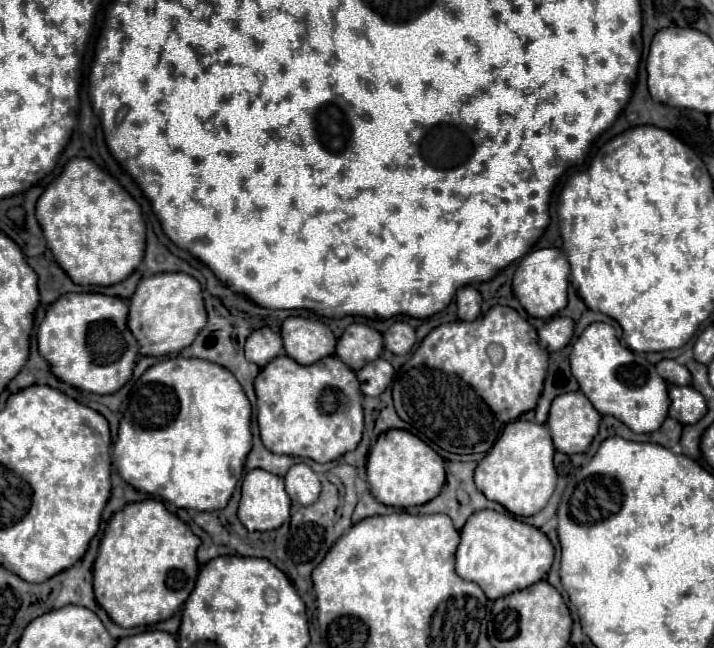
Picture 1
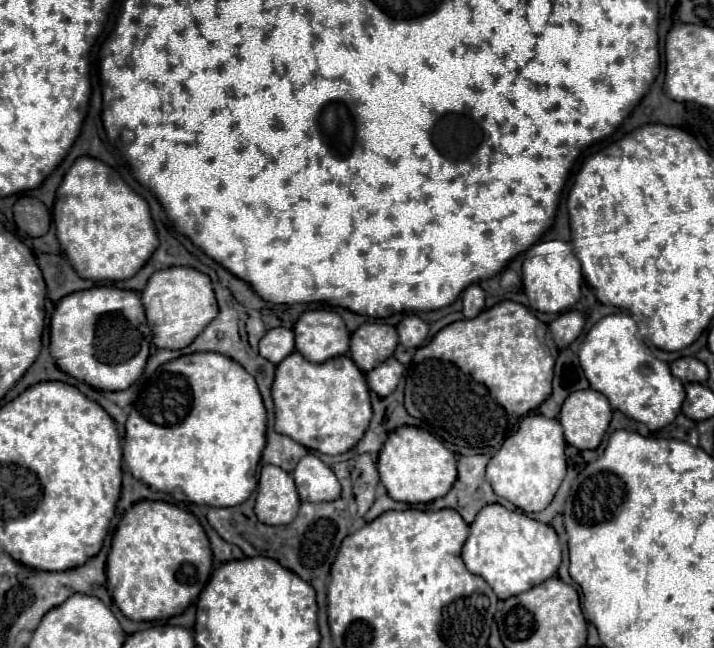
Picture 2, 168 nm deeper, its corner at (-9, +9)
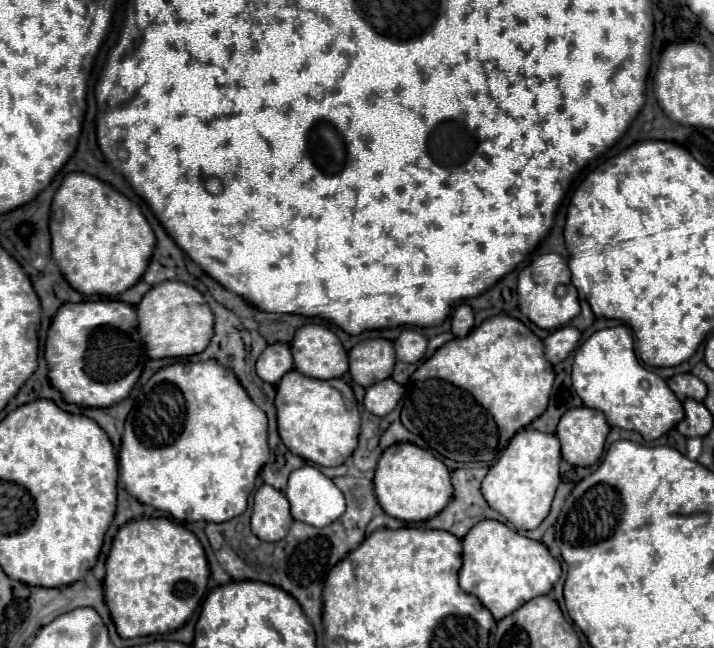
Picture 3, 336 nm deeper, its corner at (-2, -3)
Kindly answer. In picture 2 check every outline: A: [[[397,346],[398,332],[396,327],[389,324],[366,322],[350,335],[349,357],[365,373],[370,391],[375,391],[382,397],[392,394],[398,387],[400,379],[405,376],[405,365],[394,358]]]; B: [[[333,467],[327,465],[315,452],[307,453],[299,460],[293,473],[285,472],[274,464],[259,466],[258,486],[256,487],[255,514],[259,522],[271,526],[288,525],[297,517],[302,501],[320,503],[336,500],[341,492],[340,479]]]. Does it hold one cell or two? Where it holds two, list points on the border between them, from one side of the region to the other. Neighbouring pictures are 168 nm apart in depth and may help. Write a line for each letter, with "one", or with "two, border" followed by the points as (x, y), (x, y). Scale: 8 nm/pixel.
A: two, border (393, 356), (390, 355), (365, 373)
B: two, border (292, 473), (296, 491), (302, 500)

